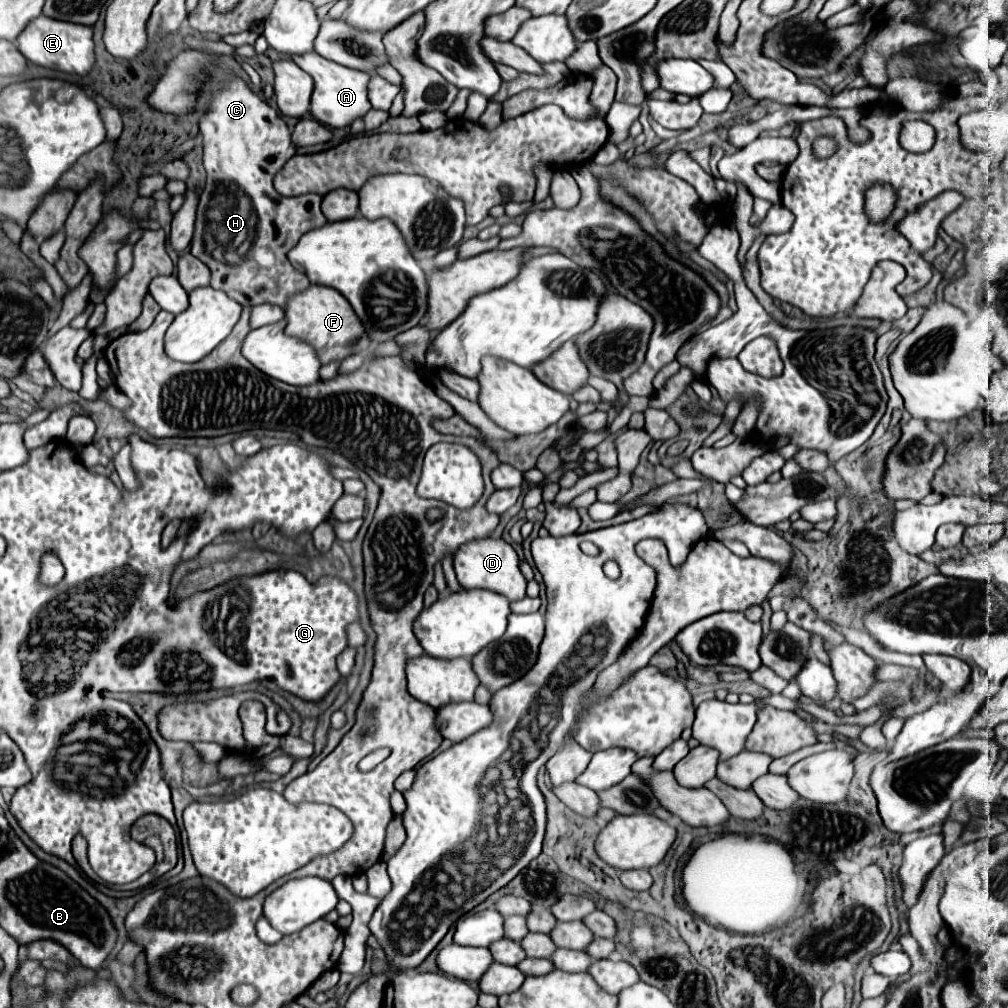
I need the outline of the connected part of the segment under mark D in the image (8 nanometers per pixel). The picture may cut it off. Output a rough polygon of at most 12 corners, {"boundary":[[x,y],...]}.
{"boundary":[[504,539],[464,543],[454,569],[464,589],[526,597],[518,553]]}

